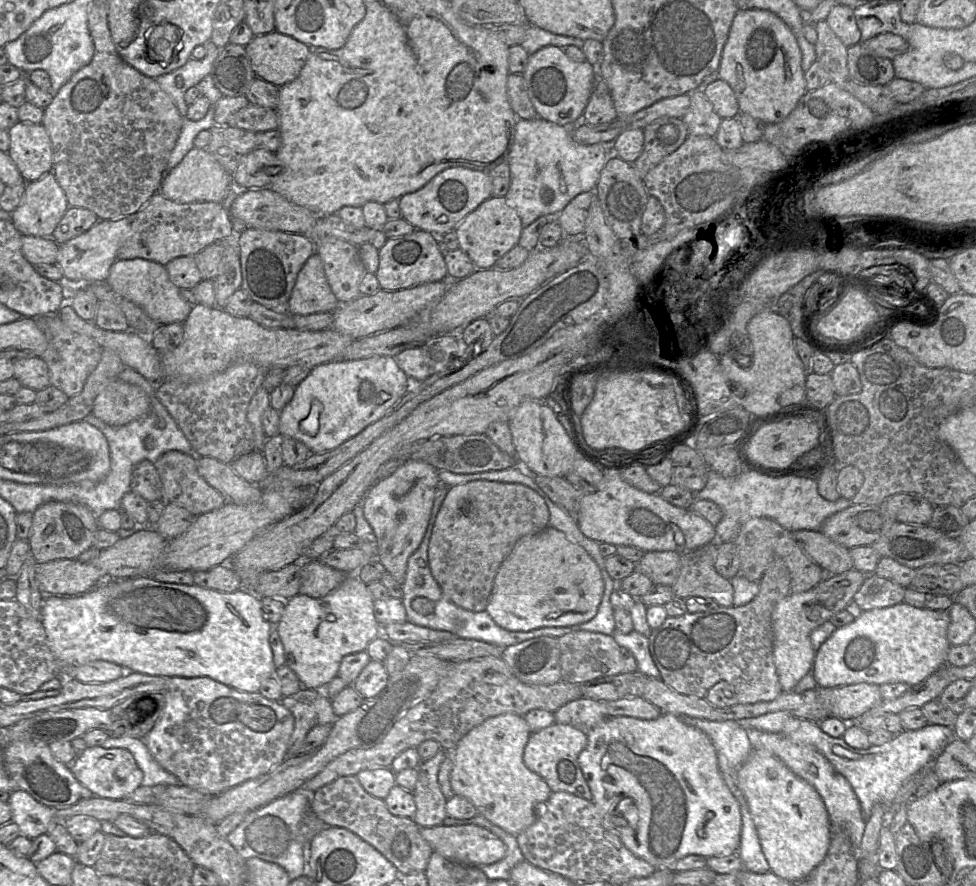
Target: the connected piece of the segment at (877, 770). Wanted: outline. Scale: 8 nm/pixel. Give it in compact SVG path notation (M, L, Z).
M791 717L781 731L789 739L814 747L822 753L835 769L842 774L853 788L861 807L861 814L867 822L876 804L886 805L895 799L903 783L911 776L921 772L934 760L954 737L953 727L928 724L918 730L903 730L882 745L871 745L867 749L855 749L843 737L832 737L819 726L819 722Z

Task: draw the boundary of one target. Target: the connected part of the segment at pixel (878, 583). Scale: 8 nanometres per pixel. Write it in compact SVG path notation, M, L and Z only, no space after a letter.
M870 573L867 574L853 600L863 611L884 608L902 603L905 590L906 588L889 579Z

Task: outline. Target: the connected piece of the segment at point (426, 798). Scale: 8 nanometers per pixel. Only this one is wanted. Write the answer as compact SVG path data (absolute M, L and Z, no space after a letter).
M440 750L433 758L421 761L417 768L418 779L412 792L416 803L413 819L420 827L439 826L448 816L447 800L438 781L440 766L445 758L446 751Z

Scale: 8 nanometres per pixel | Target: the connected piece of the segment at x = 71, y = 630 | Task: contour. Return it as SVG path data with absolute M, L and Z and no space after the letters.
M150 576L110 579L84 594L75 596L46 595L41 608L40 620L46 633L48 645L55 658L60 662L60 676L62 676L62 670L65 671L69 667L103 660L120 665L126 670L126 672L135 672L147 674L149 676L161 677L208 677L236 690L255 693L259 691L263 681L274 676L276 671L276 667L273 662L273 653L269 644L269 637L274 626L263 616L261 598L253 592L245 589L239 589L233 593L224 593L197 585L159 582Z

